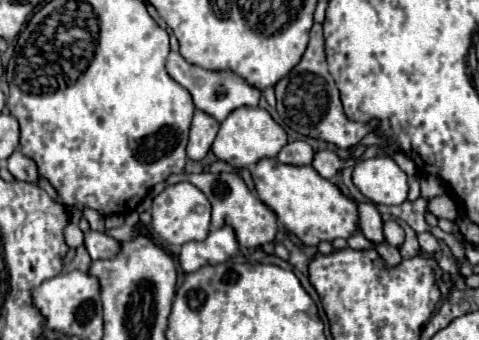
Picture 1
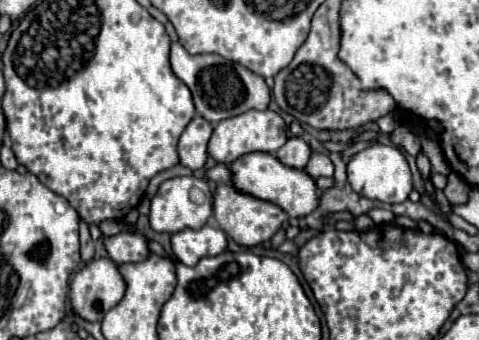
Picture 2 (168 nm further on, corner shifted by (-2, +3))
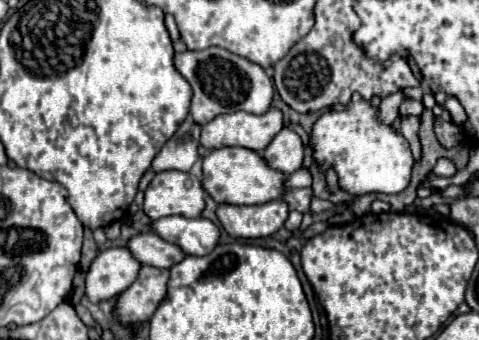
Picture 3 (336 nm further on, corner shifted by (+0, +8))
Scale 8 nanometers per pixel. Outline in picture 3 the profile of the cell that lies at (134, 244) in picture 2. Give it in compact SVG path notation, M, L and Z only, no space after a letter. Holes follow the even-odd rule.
M144 232L134 236L128 242L128 248L138 262L154 268L172 268L172 264L178 264L186 256L180 246L162 240L154 232Z

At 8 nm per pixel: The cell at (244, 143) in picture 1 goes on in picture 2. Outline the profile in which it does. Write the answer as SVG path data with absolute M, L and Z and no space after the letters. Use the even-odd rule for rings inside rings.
M266 109L266 111L246 111L236 117L224 119L214 127L214 133L208 143L208 153L218 161L218 163L234 163L238 157L252 153L252 151L266 151L266 153L276 153L282 145L286 143L286 123L284 119Z

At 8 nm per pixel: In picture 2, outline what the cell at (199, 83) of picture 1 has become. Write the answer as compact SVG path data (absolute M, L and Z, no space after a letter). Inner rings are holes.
M173 42L170 48L170 65L174 75L182 79L192 91L196 113L208 119L212 125L250 109L262 111L270 103L270 89L260 75L220 55L188 55L179 42Z

